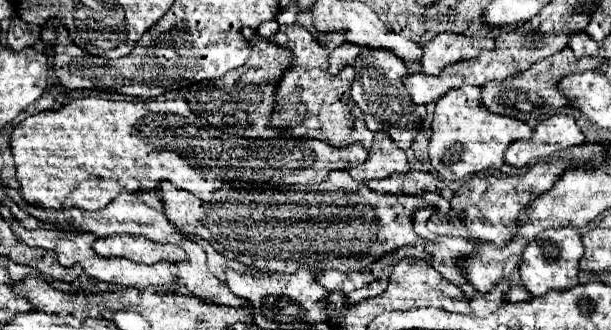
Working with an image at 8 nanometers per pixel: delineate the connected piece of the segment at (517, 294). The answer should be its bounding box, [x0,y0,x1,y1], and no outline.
[502,286,532,302]

